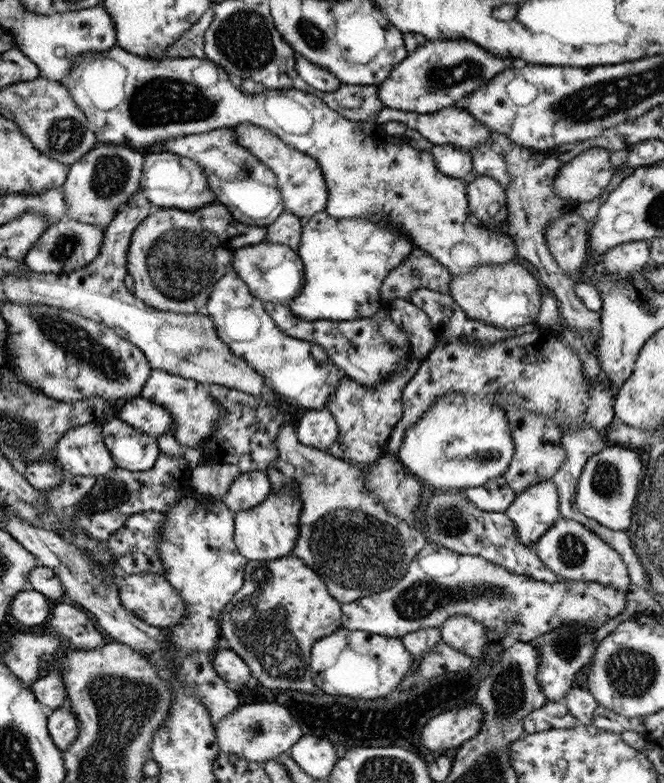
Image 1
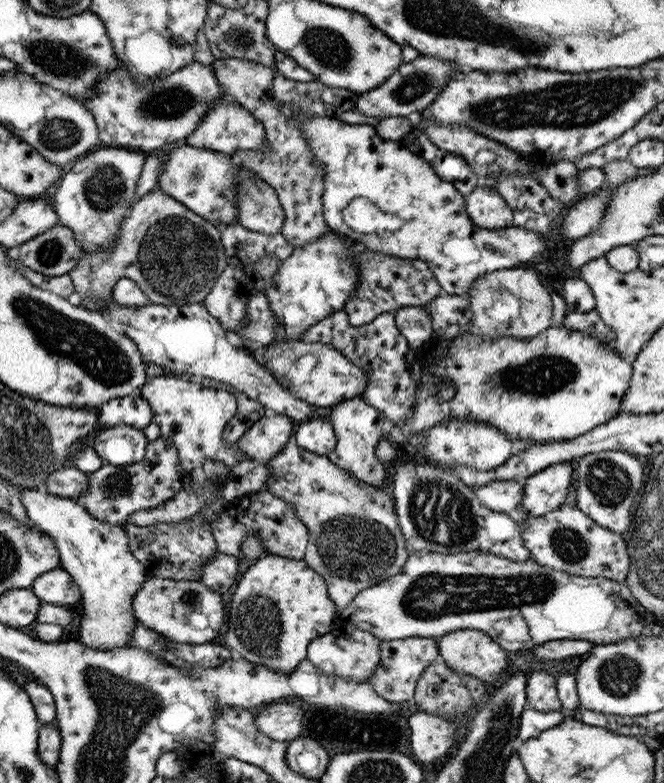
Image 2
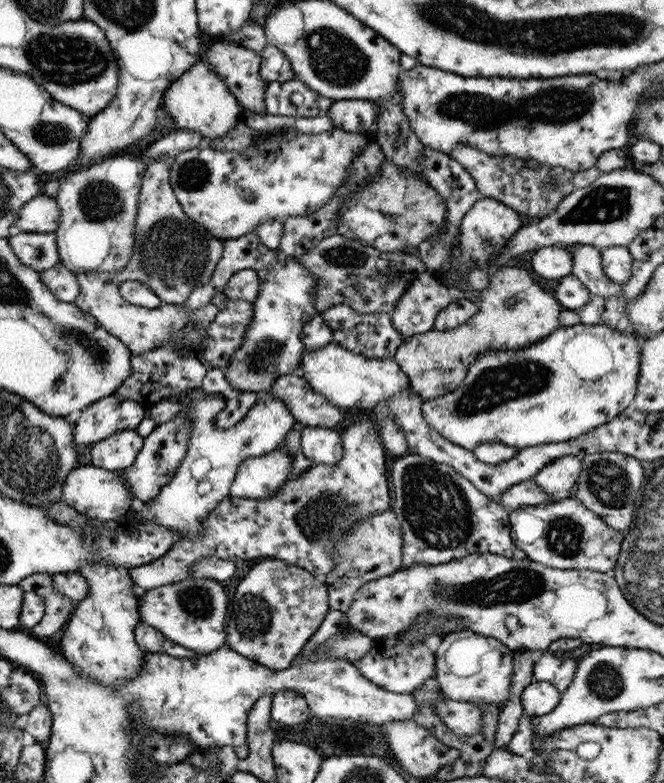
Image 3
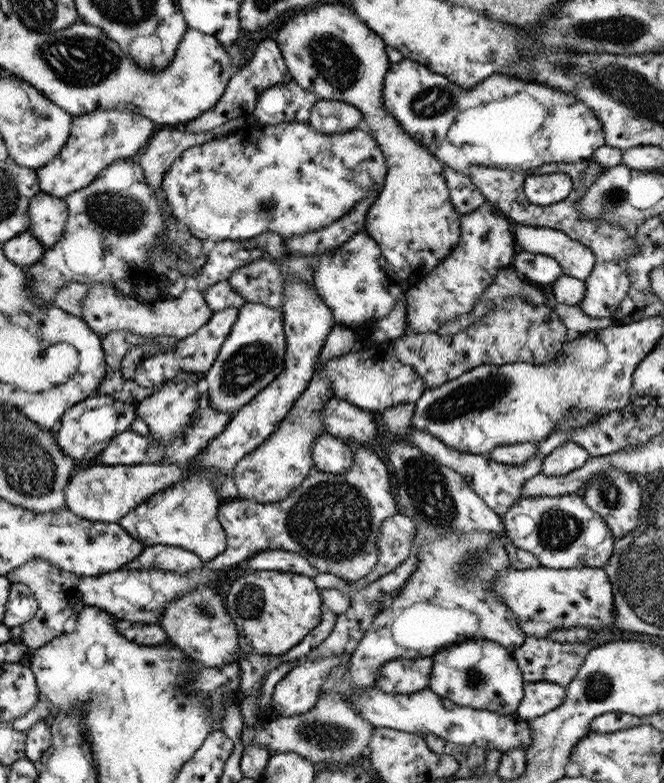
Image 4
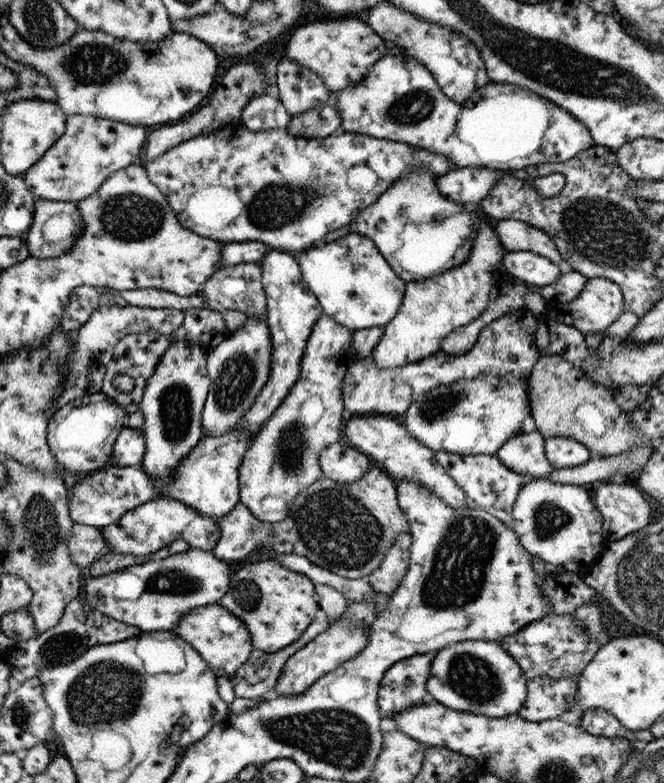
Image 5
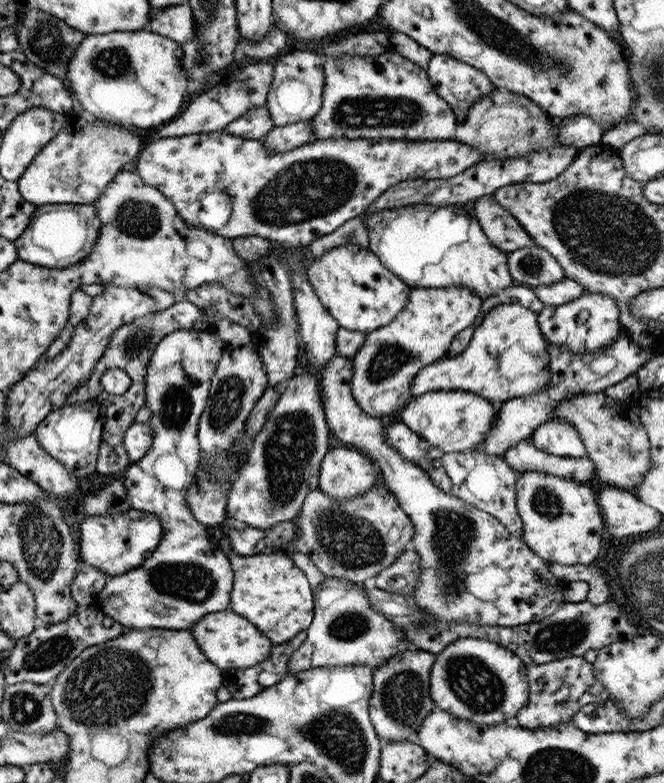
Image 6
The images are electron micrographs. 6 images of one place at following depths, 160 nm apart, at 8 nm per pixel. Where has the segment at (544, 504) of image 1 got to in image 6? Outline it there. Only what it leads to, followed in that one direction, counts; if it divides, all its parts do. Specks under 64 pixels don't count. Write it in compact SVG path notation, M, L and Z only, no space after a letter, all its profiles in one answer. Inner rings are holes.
M550 418L539 424L530 435L533 447L558 457L581 458L586 454L581 438L563 418Z

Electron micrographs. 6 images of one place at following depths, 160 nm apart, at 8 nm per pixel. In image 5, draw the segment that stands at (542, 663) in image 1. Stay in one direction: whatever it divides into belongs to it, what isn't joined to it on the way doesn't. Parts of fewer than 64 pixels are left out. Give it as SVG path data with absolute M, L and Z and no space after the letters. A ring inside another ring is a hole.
M547 675L526 680L526 697L517 714L527 722L556 719L574 703L578 675L553 678Z

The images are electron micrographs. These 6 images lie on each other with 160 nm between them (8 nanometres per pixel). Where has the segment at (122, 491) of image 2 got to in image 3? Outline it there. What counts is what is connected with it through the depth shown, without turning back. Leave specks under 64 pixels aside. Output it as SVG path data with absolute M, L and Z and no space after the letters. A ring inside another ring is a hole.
M179 414L175 420L161 423L161 426L153 428L147 437L143 437L141 449L136 454L133 465L120 472L123 484L129 487L133 507L151 500L162 486L171 482L187 451L187 439L189 439L189 423L185 422L185 414Z

